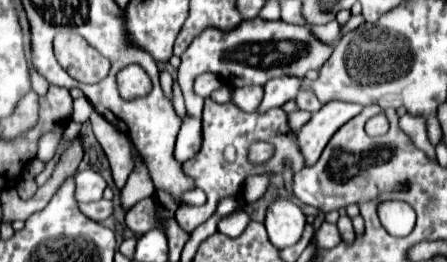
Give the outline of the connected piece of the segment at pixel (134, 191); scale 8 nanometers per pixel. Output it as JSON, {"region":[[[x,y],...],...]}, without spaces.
{"region":[[[130,140],[130,146],[132,146],[136,162],[134,162],[134,170],[132,170],[126,186],[122,188],[122,206],[124,208],[132,208],[142,198],[150,198],[154,194],[154,184],[152,184],[152,180],[148,176],[146,166],[142,164],[142,158],[140,158],[140,154],[138,154],[132,140]]]}

